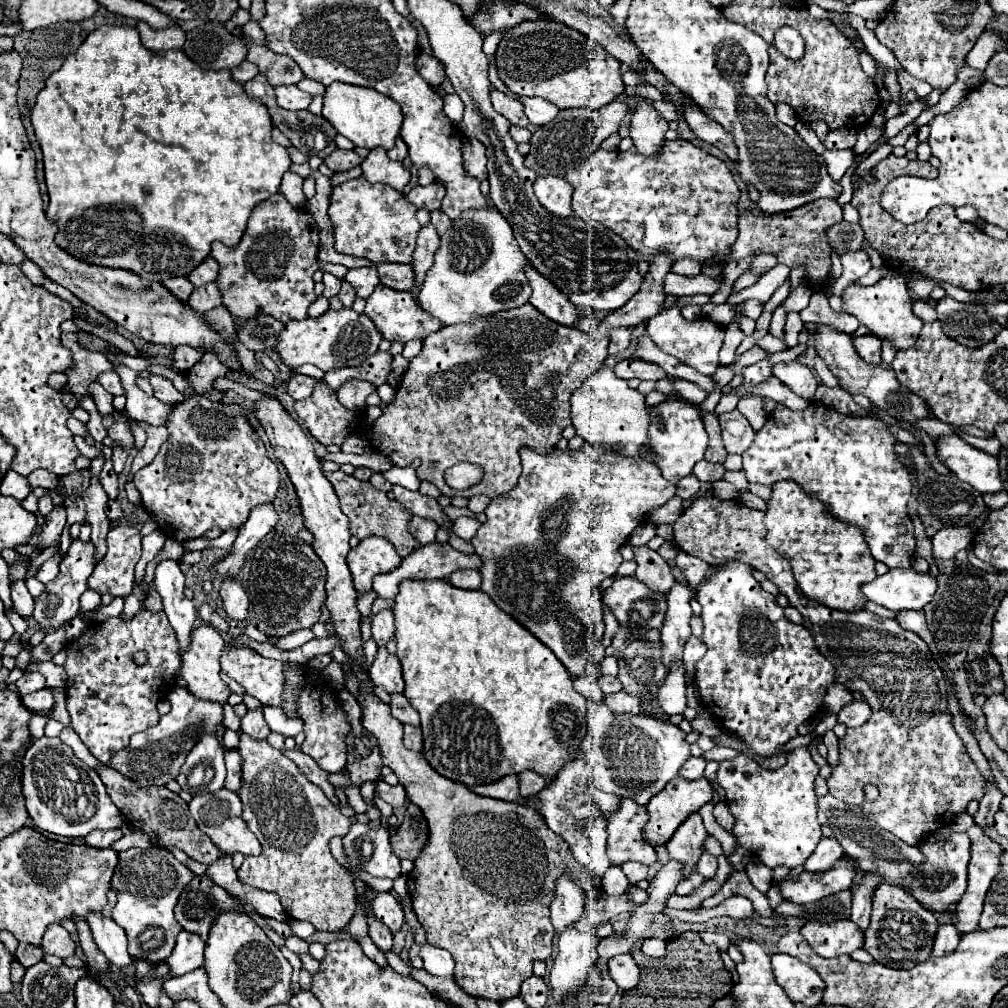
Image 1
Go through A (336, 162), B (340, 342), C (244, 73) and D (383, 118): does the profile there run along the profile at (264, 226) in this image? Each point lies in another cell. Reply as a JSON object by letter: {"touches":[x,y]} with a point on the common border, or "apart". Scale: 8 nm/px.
{"A":"apart","B":{"touches":[296,319]},"C":"apart","D":"apart"}

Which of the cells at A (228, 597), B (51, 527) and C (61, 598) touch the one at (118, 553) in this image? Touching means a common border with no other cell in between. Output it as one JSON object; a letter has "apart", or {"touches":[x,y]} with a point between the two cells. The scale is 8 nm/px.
{"A":"apart","B":"apart","C":{"touches":[90,575]}}

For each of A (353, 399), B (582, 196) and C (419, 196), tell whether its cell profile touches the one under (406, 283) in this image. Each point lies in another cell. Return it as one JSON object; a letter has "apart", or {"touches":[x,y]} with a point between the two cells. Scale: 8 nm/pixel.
{"A":"apart","B":"apart","C":"apart"}

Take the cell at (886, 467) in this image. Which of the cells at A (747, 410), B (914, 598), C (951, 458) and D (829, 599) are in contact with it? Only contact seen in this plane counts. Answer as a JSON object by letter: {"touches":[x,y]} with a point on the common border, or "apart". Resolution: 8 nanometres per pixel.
{"A":{"touches":[764,422]},"B":{"touches":[901,567]},"C":"apart","D":{"touches":[829,513]}}

